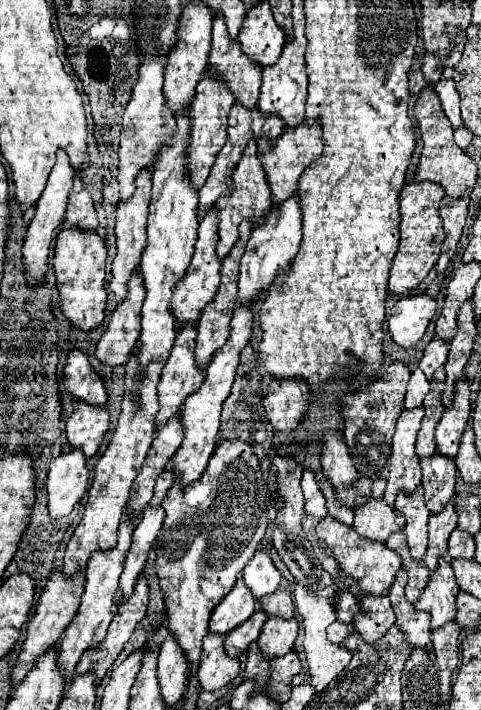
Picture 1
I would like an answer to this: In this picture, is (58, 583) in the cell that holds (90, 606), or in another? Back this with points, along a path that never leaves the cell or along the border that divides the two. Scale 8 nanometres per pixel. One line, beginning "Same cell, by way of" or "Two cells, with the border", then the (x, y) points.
Two cells, with the border (57, 650), (60, 643), (62, 642), (67, 626), (71, 624), (72, 619), (75, 619), (76, 613), (78, 612), (86, 582), (85, 571)

